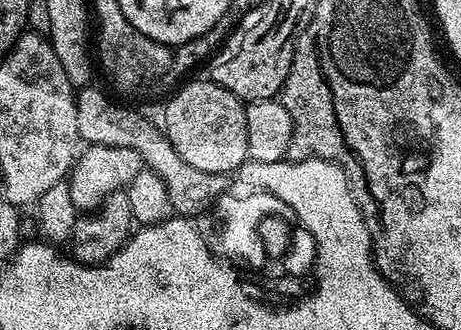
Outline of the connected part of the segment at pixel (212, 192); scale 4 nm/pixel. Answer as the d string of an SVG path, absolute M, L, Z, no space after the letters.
M94 87L82 88L77 93L77 106L75 107L75 120L79 122L79 135L86 146L110 145L111 147L131 147L141 154L142 162L148 168L154 169L167 183L168 194L174 210L180 216L190 219L196 218L196 213L201 213L205 208L212 206L218 199L226 196L230 178L223 173L208 173L199 171L199 167L191 167L175 151L169 142L165 130L160 124L148 121L141 113L128 109L125 105L116 105L105 93L100 93Z

